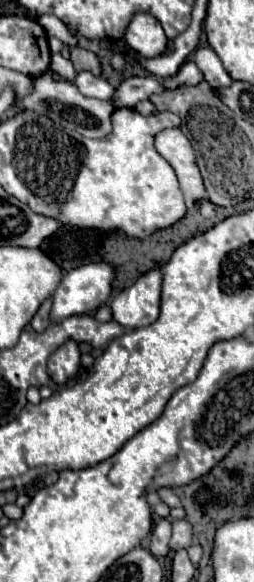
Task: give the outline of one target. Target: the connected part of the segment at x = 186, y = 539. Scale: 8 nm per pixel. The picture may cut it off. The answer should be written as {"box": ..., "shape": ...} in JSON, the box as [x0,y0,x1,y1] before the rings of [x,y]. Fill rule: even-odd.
{"box":[171,520,193,550],"shape":[[[175,520],[173,522],[173,536],[171,536],[171,548],[173,550],[181,550],[181,548],[189,548],[193,540],[193,532],[191,532],[191,524],[187,520]]]}

